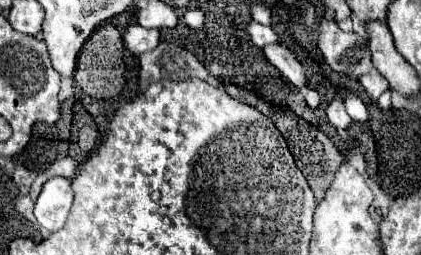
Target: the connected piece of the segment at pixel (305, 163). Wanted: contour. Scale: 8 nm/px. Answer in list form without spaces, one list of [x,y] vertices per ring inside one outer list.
[[[224,87],[226,93],[230,93],[232,97],[238,97],[238,101],[252,105],[254,109],[258,109],[260,113],[264,113],[266,117],[270,117],[274,121],[274,125],[278,127],[278,131],[284,135],[288,149],[296,161],[296,167],[306,175],[306,181],[310,185],[310,189],[316,195],[316,201],[320,201],[326,193],[326,189],[332,185],[334,173],[338,171],[340,163],[344,161],[342,153],[336,149],[336,145],[330,141],[328,133],[322,127],[332,127],[328,121],[328,115],[324,111],[324,107],[328,107],[330,103],[324,103],[322,99],[316,101],[316,109],[310,107],[310,111],[294,111],[294,115],[290,115],[290,111],[278,111],[278,107],[270,107],[270,103],[262,103],[262,99],[258,99],[258,95],[250,95],[250,91],[238,91],[238,87]]]

